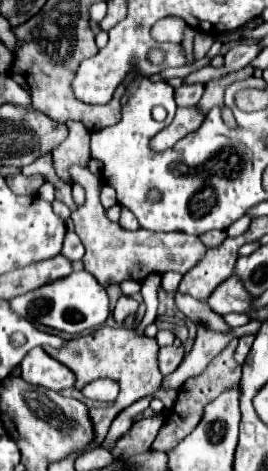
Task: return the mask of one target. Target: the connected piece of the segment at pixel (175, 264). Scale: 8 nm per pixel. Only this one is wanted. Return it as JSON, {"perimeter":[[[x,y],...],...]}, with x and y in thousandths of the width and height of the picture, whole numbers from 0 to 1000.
{"perimeter":[[[265,350],[257,372],[272,384],[310,393],[310,401],[325,406],[325,423],[272,452],[228,427],[198,427],[198,448],[228,465],[257,465],[265,456],[280,473],[280,495],[317,520],[310,563],[384,609],[399,609],[407,601],[451,601],[466,592],[534,597],[563,580],[616,580],[616,575],[698,580],[698,571],[720,567],[765,541],[772,524],[750,516],[743,503],[705,503],[698,495],[556,495],[541,486],[481,490],[459,486],[444,473],[407,469],[392,456],[392,439],[369,427],[369,401],[384,393],[377,376],[347,372],[310,350]]]}

